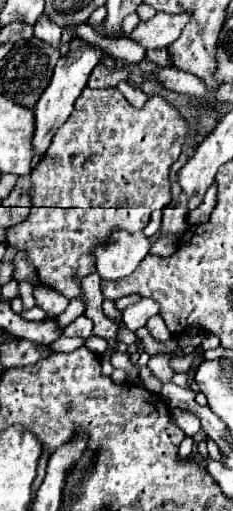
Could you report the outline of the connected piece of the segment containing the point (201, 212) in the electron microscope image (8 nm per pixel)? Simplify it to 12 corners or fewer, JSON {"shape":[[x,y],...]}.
{"shape":[[214,181],[203,203],[189,211],[187,222],[200,225],[209,221],[217,198]]}

